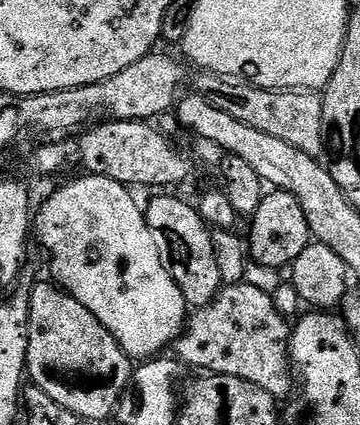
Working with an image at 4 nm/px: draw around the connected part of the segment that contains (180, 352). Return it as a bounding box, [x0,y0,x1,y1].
[175,281,295,401]

